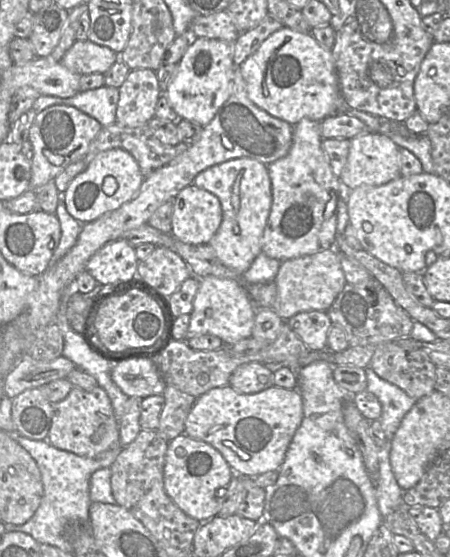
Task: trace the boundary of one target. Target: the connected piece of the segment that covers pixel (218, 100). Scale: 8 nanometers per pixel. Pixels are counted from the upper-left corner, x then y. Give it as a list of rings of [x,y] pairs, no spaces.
[[[192,38],[172,81],[162,94],[166,95],[169,105],[177,113],[179,119],[186,119],[204,127],[229,98],[235,68],[234,43],[218,39]]]

